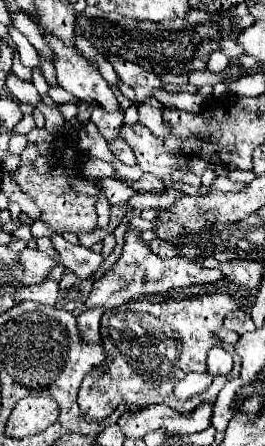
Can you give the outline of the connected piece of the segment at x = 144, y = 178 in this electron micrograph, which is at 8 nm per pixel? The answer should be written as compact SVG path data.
M144 173L138 181L132 182L130 188L134 188L138 194L154 194L154 196L166 192L163 181L148 173Z

